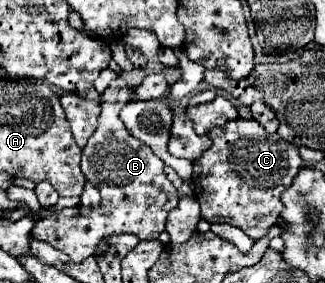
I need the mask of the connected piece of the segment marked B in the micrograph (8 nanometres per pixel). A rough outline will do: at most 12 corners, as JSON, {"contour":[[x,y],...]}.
{"contour":[[129,86],[99,94],[81,170],[101,206],[31,230],[75,262],[109,234],[165,230],[177,188],[119,118]]}

